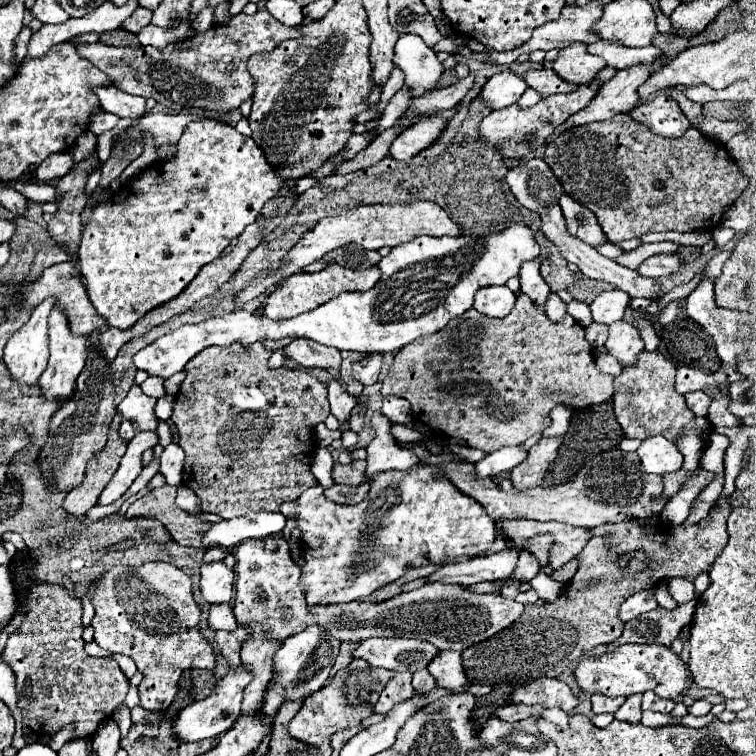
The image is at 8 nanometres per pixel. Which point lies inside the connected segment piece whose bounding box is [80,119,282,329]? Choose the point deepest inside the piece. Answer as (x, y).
(141, 248)

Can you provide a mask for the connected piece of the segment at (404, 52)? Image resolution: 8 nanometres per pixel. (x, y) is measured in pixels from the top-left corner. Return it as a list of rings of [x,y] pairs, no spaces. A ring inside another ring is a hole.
[[[400,35],[394,49],[394,65],[404,73],[404,87],[410,97],[436,91],[444,73],[436,53],[416,35]]]

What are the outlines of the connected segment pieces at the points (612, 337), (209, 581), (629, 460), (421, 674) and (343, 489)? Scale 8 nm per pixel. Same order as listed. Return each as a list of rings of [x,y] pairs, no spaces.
[[[616,321],[608,329],[610,329],[610,335],[608,335],[606,347],[610,355],[614,355],[622,367],[634,365],[638,359],[638,353],[644,349],[640,331],[626,321]]]
[[[224,561],[204,563],[200,569],[200,591],[206,603],[230,603],[234,593],[234,569]]]
[[[610,449],[596,455],[580,469],[576,481],[558,487],[532,487],[524,491],[502,491],[498,483],[488,477],[476,477],[472,463],[446,463],[442,475],[448,477],[462,493],[476,499],[492,519],[536,519],[560,521],[578,527],[598,527],[604,523],[620,523],[624,519],[650,519],[662,513],[668,499],[664,499],[664,483],[660,475],[650,475],[642,469],[636,453]]]
[[[420,669],[420,671],[414,673],[412,685],[414,685],[414,689],[420,689],[420,693],[428,693],[428,691],[434,689],[436,681],[434,681],[434,677],[426,669]]]
[[[362,483],[358,487],[350,487],[350,485],[332,485],[324,491],[324,495],[340,505],[354,505],[360,503],[364,495],[368,495],[368,483]]]

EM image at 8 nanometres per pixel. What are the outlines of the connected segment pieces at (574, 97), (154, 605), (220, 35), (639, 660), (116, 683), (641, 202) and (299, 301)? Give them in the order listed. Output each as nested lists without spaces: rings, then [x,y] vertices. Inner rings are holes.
[[[592,81],[592,85],[582,85],[576,87],[570,93],[564,95],[552,95],[542,99],[538,105],[522,109],[518,105],[512,107],[504,107],[498,111],[492,111],[482,123],[480,123],[480,135],[482,135],[482,143],[490,143],[494,149],[498,149],[504,157],[520,157],[524,153],[536,151],[542,147],[542,143],[546,141],[546,137],[550,137],[554,133],[554,129],[558,125],[562,125],[570,115],[578,113],[580,109],[588,107],[592,97],[596,97],[596,93],[600,91],[602,83],[600,81]]]
[[[144,563],[140,567],[116,565],[96,579],[92,605],[96,609],[96,615],[92,621],[94,641],[112,653],[122,653],[132,657],[138,671],[144,675],[144,681],[138,685],[140,705],[144,709],[148,711],[166,709],[178,693],[178,683],[184,669],[194,669],[194,667],[208,669],[208,671],[216,669],[216,653],[212,645],[202,637],[202,633],[198,633],[202,609],[192,597],[190,577],[178,567],[170,563]]]
[[[260,9],[256,15],[240,13],[226,25],[212,25],[206,33],[196,35],[180,45],[168,45],[164,49],[108,47],[104,43],[76,45],[76,49],[80,57],[102,69],[124,93],[152,97],[174,113],[182,113],[186,107],[230,113],[246,99],[252,99],[254,93],[254,79],[246,69],[248,57],[254,53],[268,53],[282,41],[296,37],[300,37],[298,27],[286,27],[266,9]]]
[[[620,645],[612,653],[584,657],[574,669],[578,687],[584,693],[600,693],[606,697],[628,697],[632,693],[654,691],[664,699],[676,699],[688,685],[690,671],[682,659],[664,645]]]
[[[54,583],[32,585],[24,603],[24,621],[8,637],[4,659],[16,673],[20,695],[22,723],[42,729],[42,735],[52,737],[62,727],[74,723],[76,737],[94,735],[104,717],[124,701],[128,679],[114,659],[90,657],[84,651],[82,639],[82,601],[70,597],[64,587]]]
[[[630,115],[612,117],[608,121],[572,127],[546,147],[544,161],[560,179],[564,193],[592,209],[602,231],[612,243],[640,237],[652,231],[712,231],[720,225],[726,207],[754,181],[746,177],[738,163],[718,141],[704,137],[698,129],[688,129],[678,139],[652,133]]]
[[[328,265],[320,273],[292,275],[272,295],[268,295],[264,313],[268,313],[268,317],[272,317],[272,319],[290,319],[290,317],[296,317],[296,315],[302,315],[302,313],[308,313],[308,311],[320,307],[322,303],[330,301],[332,297],[338,297],[342,291],[368,291],[378,283],[378,279],[380,279],[378,267],[370,267],[366,271],[352,271],[352,269],[344,269],[340,265]]]

